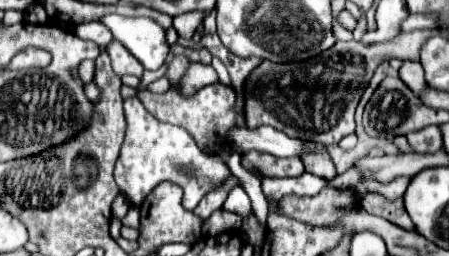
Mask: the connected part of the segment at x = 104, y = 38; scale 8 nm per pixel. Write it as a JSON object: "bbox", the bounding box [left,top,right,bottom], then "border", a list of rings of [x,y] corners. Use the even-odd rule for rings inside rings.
{"bbox":[74,21,114,49],"border":[[[90,21],[90,23],[82,23],[82,25],[76,25],[74,27],[74,33],[80,37],[80,39],[90,39],[94,41],[100,49],[104,49],[114,37],[110,33],[108,27],[104,27],[100,21]]]}

